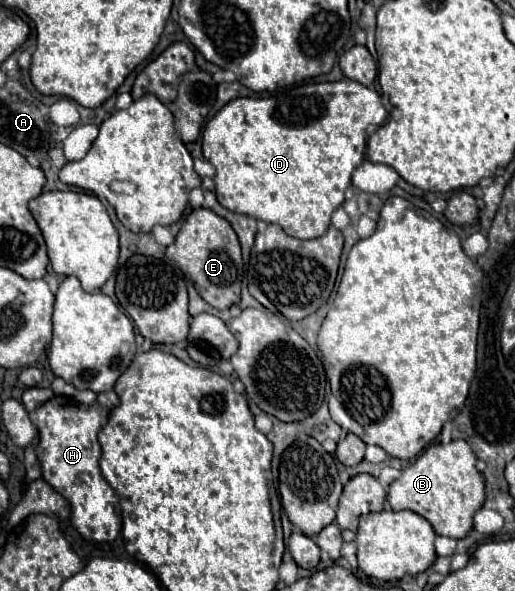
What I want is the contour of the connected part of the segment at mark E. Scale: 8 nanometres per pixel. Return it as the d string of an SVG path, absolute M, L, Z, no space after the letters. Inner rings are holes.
M196 208L184 220L176 242L166 248L166 256L178 264L178 268L190 276L196 284L196 292L214 308L226 310L240 302L242 284L242 254L240 242L230 222L208 208Z

